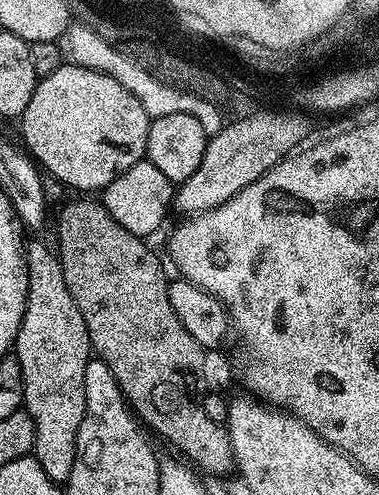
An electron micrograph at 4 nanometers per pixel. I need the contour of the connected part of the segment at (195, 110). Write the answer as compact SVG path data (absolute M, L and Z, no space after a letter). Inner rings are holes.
M72 23L58 37L58 46L62 52L63 62L75 65L76 67L84 67L88 71L100 71L104 75L110 76L114 73L112 79L121 77L120 83L128 91L132 91L132 95L136 95L136 99L140 99L140 103L146 112L154 117L163 117L164 115L176 115L177 113L187 113L196 119L200 119L200 123L204 127L204 131L208 135L213 135L221 131L224 124L222 113L217 109L219 107L213 100L198 97L195 93L182 92L181 89L171 87L163 89L161 85L154 84L146 73L139 72L138 68L133 68L131 64L127 64L123 57L119 57L118 53L98 40L98 37L92 35L92 27L89 23Z

